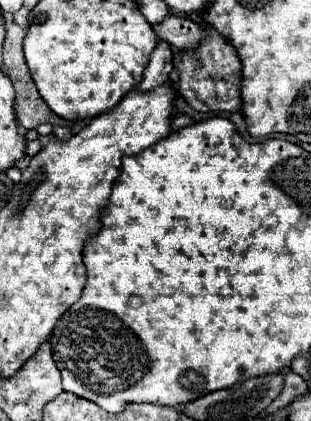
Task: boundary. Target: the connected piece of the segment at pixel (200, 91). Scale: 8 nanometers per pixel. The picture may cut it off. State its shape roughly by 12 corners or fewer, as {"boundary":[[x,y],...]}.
{"boundary":[[207,31],[175,59],[195,111],[241,107],[241,59]]}

